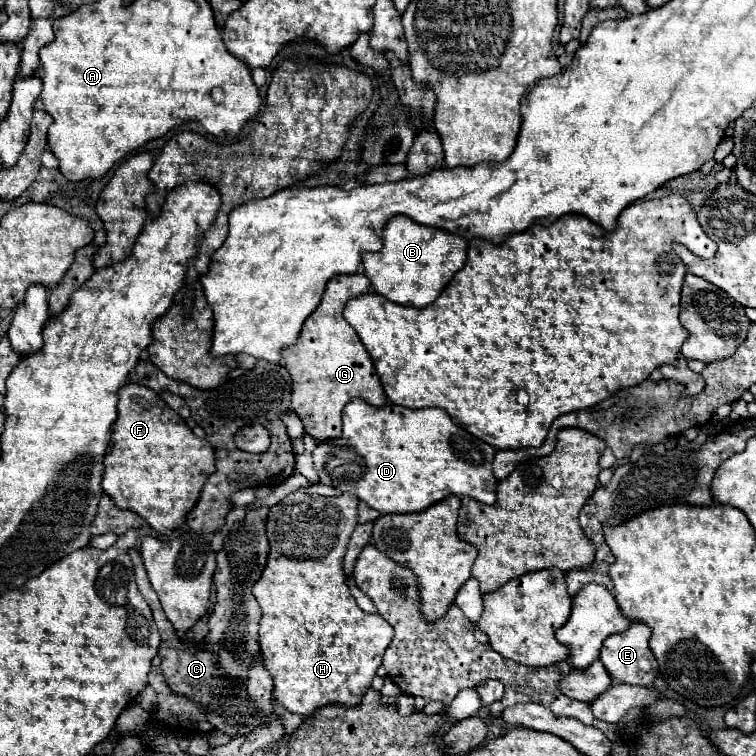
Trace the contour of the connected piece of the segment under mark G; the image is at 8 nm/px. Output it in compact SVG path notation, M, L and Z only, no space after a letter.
M364 273L336 275L330 279L320 305L304 321L298 341L282 349L282 367L288 369L292 379L292 411L302 419L304 431L316 443L332 441L342 435L340 415L344 405L354 397L364 399L372 407L388 405L388 397L382 391L368 351L364 349L356 331L342 317L346 303L352 297L364 295L368 291L370 281L364 277Z

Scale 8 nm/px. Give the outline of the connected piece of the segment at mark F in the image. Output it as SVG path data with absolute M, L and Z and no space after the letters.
M142 385L120 389L118 421L104 459L102 489L120 509L136 511L148 525L166 535L176 531L196 507L206 479L216 471L216 455L206 439L198 439L182 417L156 391Z

